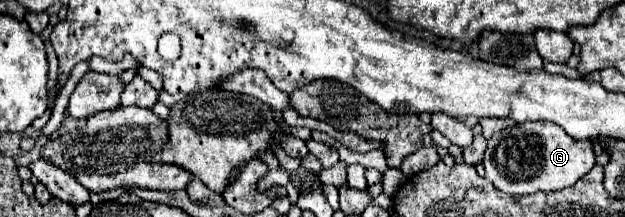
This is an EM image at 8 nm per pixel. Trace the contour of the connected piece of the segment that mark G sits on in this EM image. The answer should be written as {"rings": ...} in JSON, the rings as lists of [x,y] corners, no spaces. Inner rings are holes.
{"rings":[[[523,122],[517,128],[493,134],[483,158],[485,178],[501,192],[513,196],[567,188],[583,178],[593,164],[595,154],[589,140],[575,140],[557,124],[547,122]]]}

